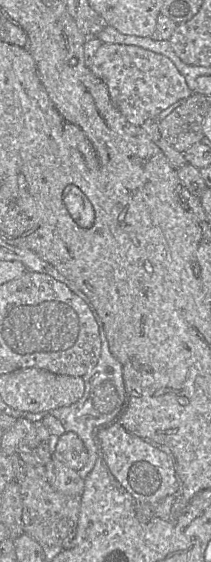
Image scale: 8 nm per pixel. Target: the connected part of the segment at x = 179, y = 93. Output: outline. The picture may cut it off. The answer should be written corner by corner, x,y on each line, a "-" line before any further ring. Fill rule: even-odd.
103,43
90,69
107,85
117,109
128,122
136,126
141,126
147,119
193,94
170,59
137,46

